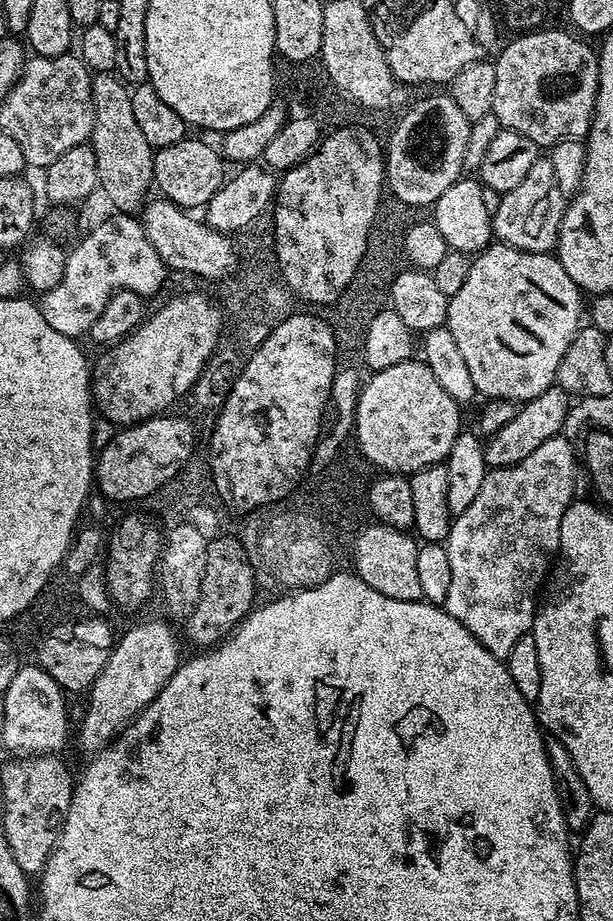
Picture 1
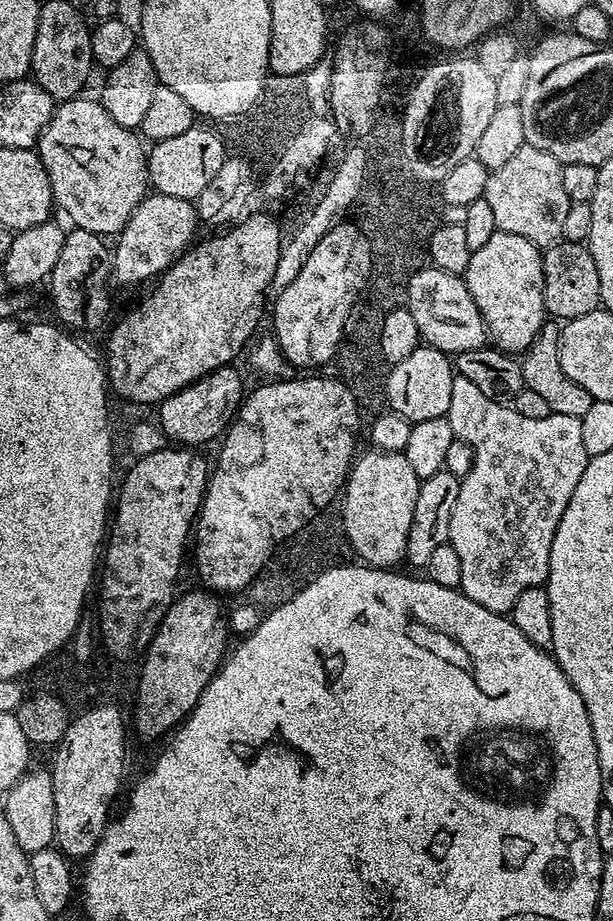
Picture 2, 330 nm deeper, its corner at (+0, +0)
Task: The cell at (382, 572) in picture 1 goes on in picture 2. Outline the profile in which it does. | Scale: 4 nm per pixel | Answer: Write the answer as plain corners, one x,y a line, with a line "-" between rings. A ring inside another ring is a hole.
371,451
366,453
364,457
361,455
353,463
352,471
348,473
344,489
344,529
357,557
365,565
392,570
397,567
396,563
399,560
405,559
408,550
410,522
414,518
414,502
418,502
421,481
414,474
410,462
406,462
403,452

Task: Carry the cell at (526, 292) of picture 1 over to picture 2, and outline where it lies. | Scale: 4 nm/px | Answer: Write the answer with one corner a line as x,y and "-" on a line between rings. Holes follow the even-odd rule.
497,231
479,250
472,252
463,282
484,319
491,343
501,352
523,354
534,342
546,319
544,311
544,257
541,249
518,238
518,234

